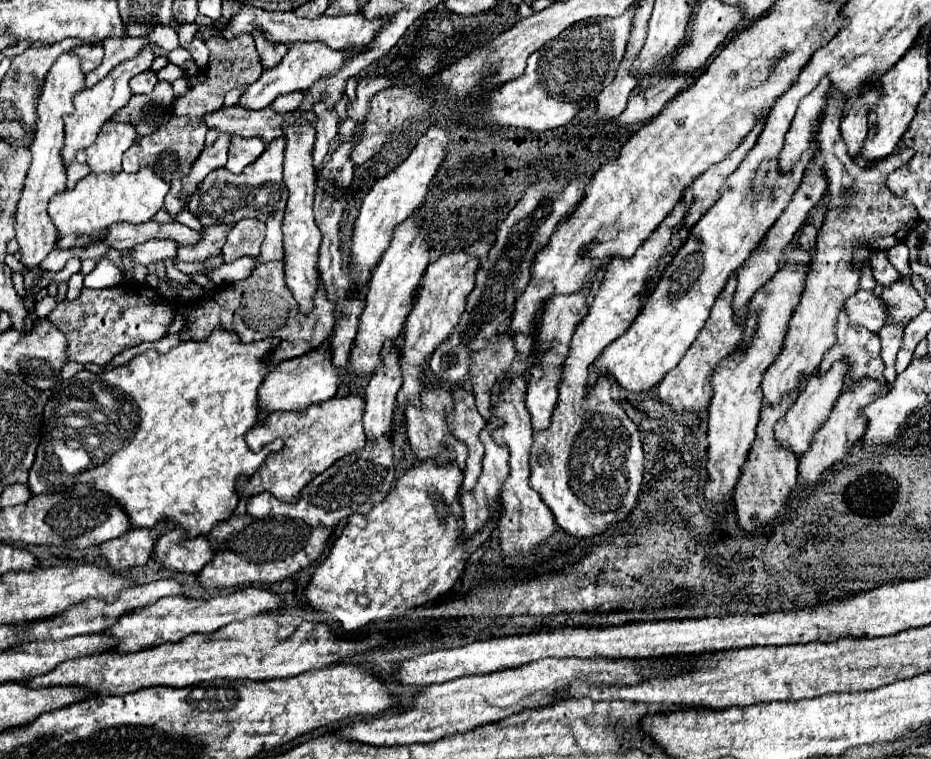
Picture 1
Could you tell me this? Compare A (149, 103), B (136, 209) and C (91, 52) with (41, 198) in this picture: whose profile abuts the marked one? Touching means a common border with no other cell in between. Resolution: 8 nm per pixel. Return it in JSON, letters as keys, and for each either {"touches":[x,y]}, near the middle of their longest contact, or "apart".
{"A":"apart","B":{"touches":[50,216]},"C":{"touches":[79,62]}}

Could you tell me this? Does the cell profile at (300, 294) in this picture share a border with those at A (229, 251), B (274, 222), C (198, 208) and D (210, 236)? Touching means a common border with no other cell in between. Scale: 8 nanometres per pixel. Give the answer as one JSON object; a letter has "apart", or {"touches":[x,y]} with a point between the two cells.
{"A":"apart","B":{"touches":[283,235]},"C":{"touches":[283,173]},"D":"apart"}

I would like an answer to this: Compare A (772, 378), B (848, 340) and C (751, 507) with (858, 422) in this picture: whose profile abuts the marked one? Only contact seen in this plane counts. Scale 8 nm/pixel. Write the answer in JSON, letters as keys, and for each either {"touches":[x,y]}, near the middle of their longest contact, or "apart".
{"A":"apart","B":{"touches":[870,377]},"C":{"touches":[797,470]}}

